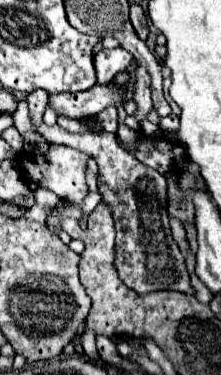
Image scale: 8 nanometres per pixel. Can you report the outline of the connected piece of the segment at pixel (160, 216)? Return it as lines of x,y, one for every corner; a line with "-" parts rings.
34,90
28,94
26,104
30,112
30,120
34,132
52,144
64,144
76,150
86,152
98,164
98,192
102,194
102,202
110,206
114,226
116,226
116,272
118,278
136,294
148,294
154,290
176,290
184,294
194,294
190,286
190,276
184,264
184,256
178,244
172,238
168,212
166,212
166,178
154,170
138,162
130,152
118,146
116,136
110,132
82,132
70,134
60,126
46,126
42,116
48,102
48,92

